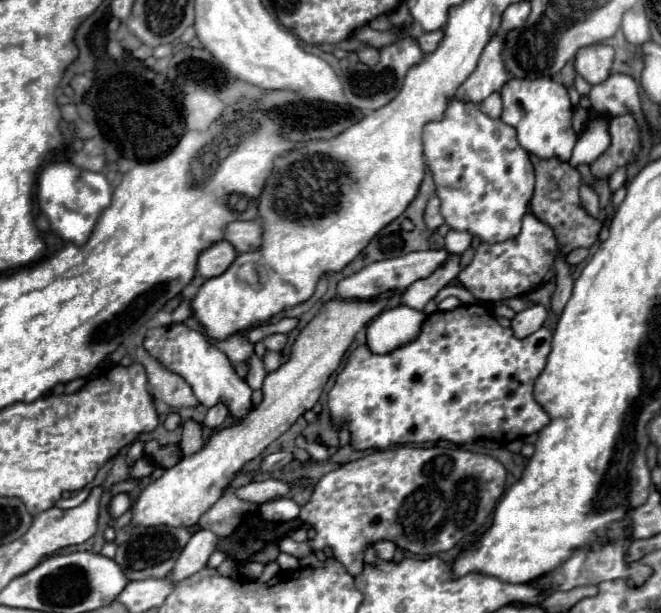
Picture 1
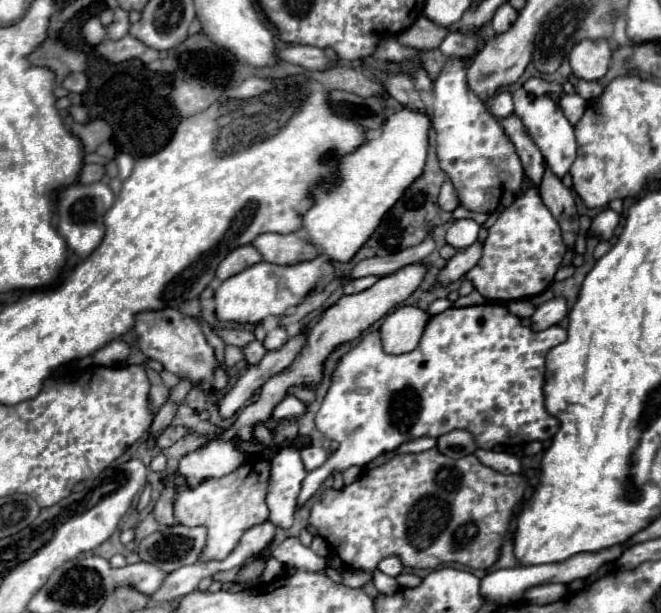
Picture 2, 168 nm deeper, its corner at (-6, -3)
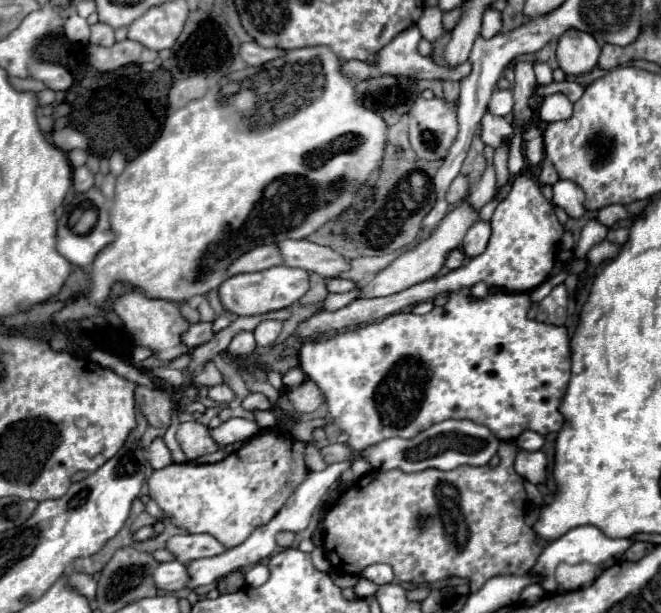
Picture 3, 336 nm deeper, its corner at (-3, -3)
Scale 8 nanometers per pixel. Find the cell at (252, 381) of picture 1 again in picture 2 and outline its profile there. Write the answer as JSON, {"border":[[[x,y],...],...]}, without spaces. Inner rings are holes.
{"border":[[[258,340],[250,342],[250,344],[244,348],[244,356],[246,356],[248,364],[258,364],[258,362],[264,358],[264,354],[266,354],[266,348],[264,348]]]}

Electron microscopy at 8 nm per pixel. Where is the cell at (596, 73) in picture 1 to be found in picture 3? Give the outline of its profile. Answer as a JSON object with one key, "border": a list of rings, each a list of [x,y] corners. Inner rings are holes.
{"border":[[[569,28],[557,44],[557,62],[559,68],[565,74],[579,76],[587,74],[597,66],[601,46],[595,42],[595,38],[587,32],[579,32],[575,28]]]}

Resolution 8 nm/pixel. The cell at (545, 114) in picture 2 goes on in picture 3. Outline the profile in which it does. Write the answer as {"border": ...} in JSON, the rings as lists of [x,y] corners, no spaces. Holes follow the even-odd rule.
{"border":[[[543,162],[541,164],[541,170],[537,174],[537,182],[539,184],[545,184],[545,186],[553,186],[557,180],[559,180],[559,176],[557,176],[553,164],[551,162]]]}

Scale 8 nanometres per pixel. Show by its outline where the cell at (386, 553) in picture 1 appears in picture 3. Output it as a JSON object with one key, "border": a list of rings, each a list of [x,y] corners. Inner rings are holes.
{"border":[[[371,564],[361,572],[361,576],[379,584],[379,586],[393,582],[393,570],[389,564]]]}

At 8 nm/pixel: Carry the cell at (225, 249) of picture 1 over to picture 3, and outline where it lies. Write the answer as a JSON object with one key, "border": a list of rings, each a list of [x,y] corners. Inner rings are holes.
{"border":[[[275,244],[259,246],[259,248],[253,248],[251,252],[245,252],[243,256],[239,256],[239,260],[235,260],[231,264],[231,268],[227,270],[227,276],[235,276],[241,272],[259,272],[259,270],[267,270],[267,268],[273,268],[279,264],[283,264],[283,258]]]}

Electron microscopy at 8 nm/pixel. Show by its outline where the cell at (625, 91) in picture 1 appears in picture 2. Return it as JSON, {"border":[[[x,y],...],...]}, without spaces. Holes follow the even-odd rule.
{"border":[[[580,80],[576,84],[576,92],[584,98],[584,100],[598,100],[604,92],[604,86],[600,82],[586,82],[586,80]]]}

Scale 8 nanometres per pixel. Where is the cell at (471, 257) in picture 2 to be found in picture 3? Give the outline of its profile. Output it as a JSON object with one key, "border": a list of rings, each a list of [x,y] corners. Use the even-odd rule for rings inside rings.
{"border":[[[477,220],[477,224],[473,224],[469,228],[469,232],[465,234],[465,240],[463,240],[465,256],[469,256],[469,258],[479,256],[487,248],[489,238],[491,238],[491,224],[485,220]]]}

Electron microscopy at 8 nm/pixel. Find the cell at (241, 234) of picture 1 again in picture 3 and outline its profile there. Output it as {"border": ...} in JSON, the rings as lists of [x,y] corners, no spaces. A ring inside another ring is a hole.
{"border":[[[283,240],[279,242],[279,248],[287,266],[297,266],[321,276],[339,276],[351,268],[351,260],[327,246],[319,246],[309,240]]]}

